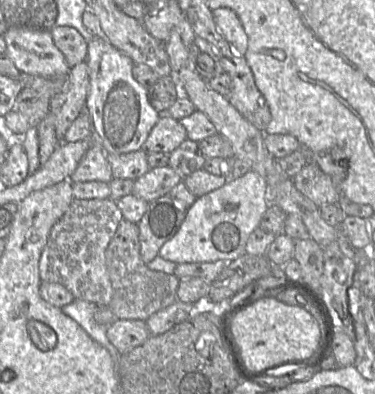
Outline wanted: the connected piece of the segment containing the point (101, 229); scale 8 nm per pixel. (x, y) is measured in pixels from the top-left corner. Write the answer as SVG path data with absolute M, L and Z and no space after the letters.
M74 199L66 213L53 226L39 260L41 281L65 286L74 298L97 306L108 306L112 285L105 252L123 216L111 199Z

